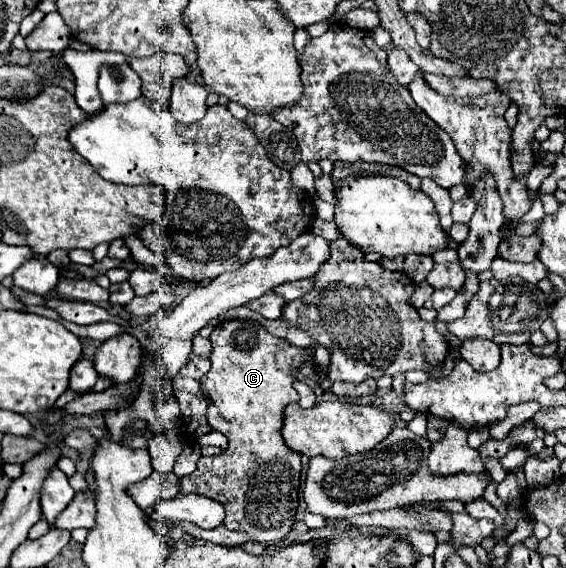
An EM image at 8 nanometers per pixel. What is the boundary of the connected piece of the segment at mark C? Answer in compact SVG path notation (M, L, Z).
M223 321L219 323L211 333L213 351L209 355L211 369L201 379L201 391L209 399L207 407L207 421L211 429L221 431L229 439L229 447L213 457L201 457L197 463L197 469L181 477L179 489L191 489L191 493L205 495L209 499L215 499L223 503L225 507L225 527L235 531L245 531L251 535L253 541L261 543L275 543L283 539L285 533L291 531L295 511L297 511L297 493L299 493L299 481L301 481L301 455L291 451L283 437L283 411L289 403L297 403L299 395L293 389L293 383L299 379L297 371L307 361L307 353L311 349L299 349L287 343L285 339L279 339L271 335L261 323L257 321Z

